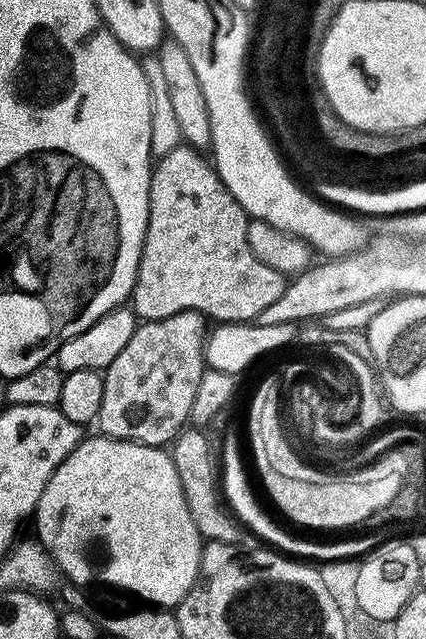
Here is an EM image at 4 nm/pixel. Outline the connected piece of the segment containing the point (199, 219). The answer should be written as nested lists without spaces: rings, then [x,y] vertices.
[[[180,143],[173,151],[167,152],[163,157],[154,162],[151,170],[151,186],[149,187],[149,219],[147,220],[147,234],[143,240],[143,250],[141,259],[137,267],[137,279],[129,298],[130,308],[140,322],[165,319],[167,316],[175,315],[183,309],[192,309],[203,314],[207,319],[215,323],[251,323],[262,318],[265,310],[273,307],[281,299],[281,295],[287,290],[288,278],[284,274],[273,271],[265,263],[253,255],[249,247],[249,235],[247,234],[247,213],[238,205],[237,199],[230,194],[225,187],[225,183],[218,177],[215,166],[202,152],[187,143]]]

